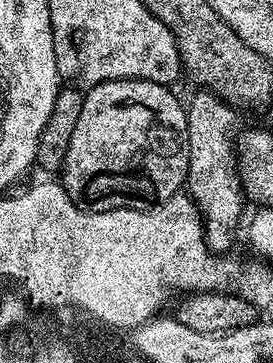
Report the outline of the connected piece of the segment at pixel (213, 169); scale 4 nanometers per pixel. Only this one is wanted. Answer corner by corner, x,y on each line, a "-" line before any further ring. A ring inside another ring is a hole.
198,91
191,101
188,101
186,110
186,122
188,123
188,175
185,188
188,195
197,205
199,213
206,227
206,244
215,254
222,255
234,241
234,232
242,221
242,205
244,206
244,194
242,181
238,177
236,168
236,132
234,133
235,106
226,102
209,91

